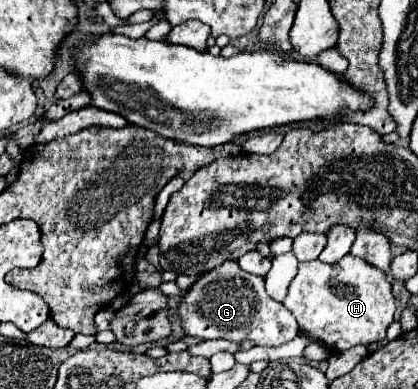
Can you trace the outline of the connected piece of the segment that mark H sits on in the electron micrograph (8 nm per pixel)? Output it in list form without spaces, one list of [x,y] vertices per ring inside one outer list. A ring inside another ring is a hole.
[[[353,254],[341,258],[337,266],[321,260],[301,262],[283,304],[289,306],[301,330],[321,340],[333,352],[343,352],[357,344],[369,346],[385,338],[385,330],[395,316],[395,298],[387,276],[363,258],[353,258]]]

